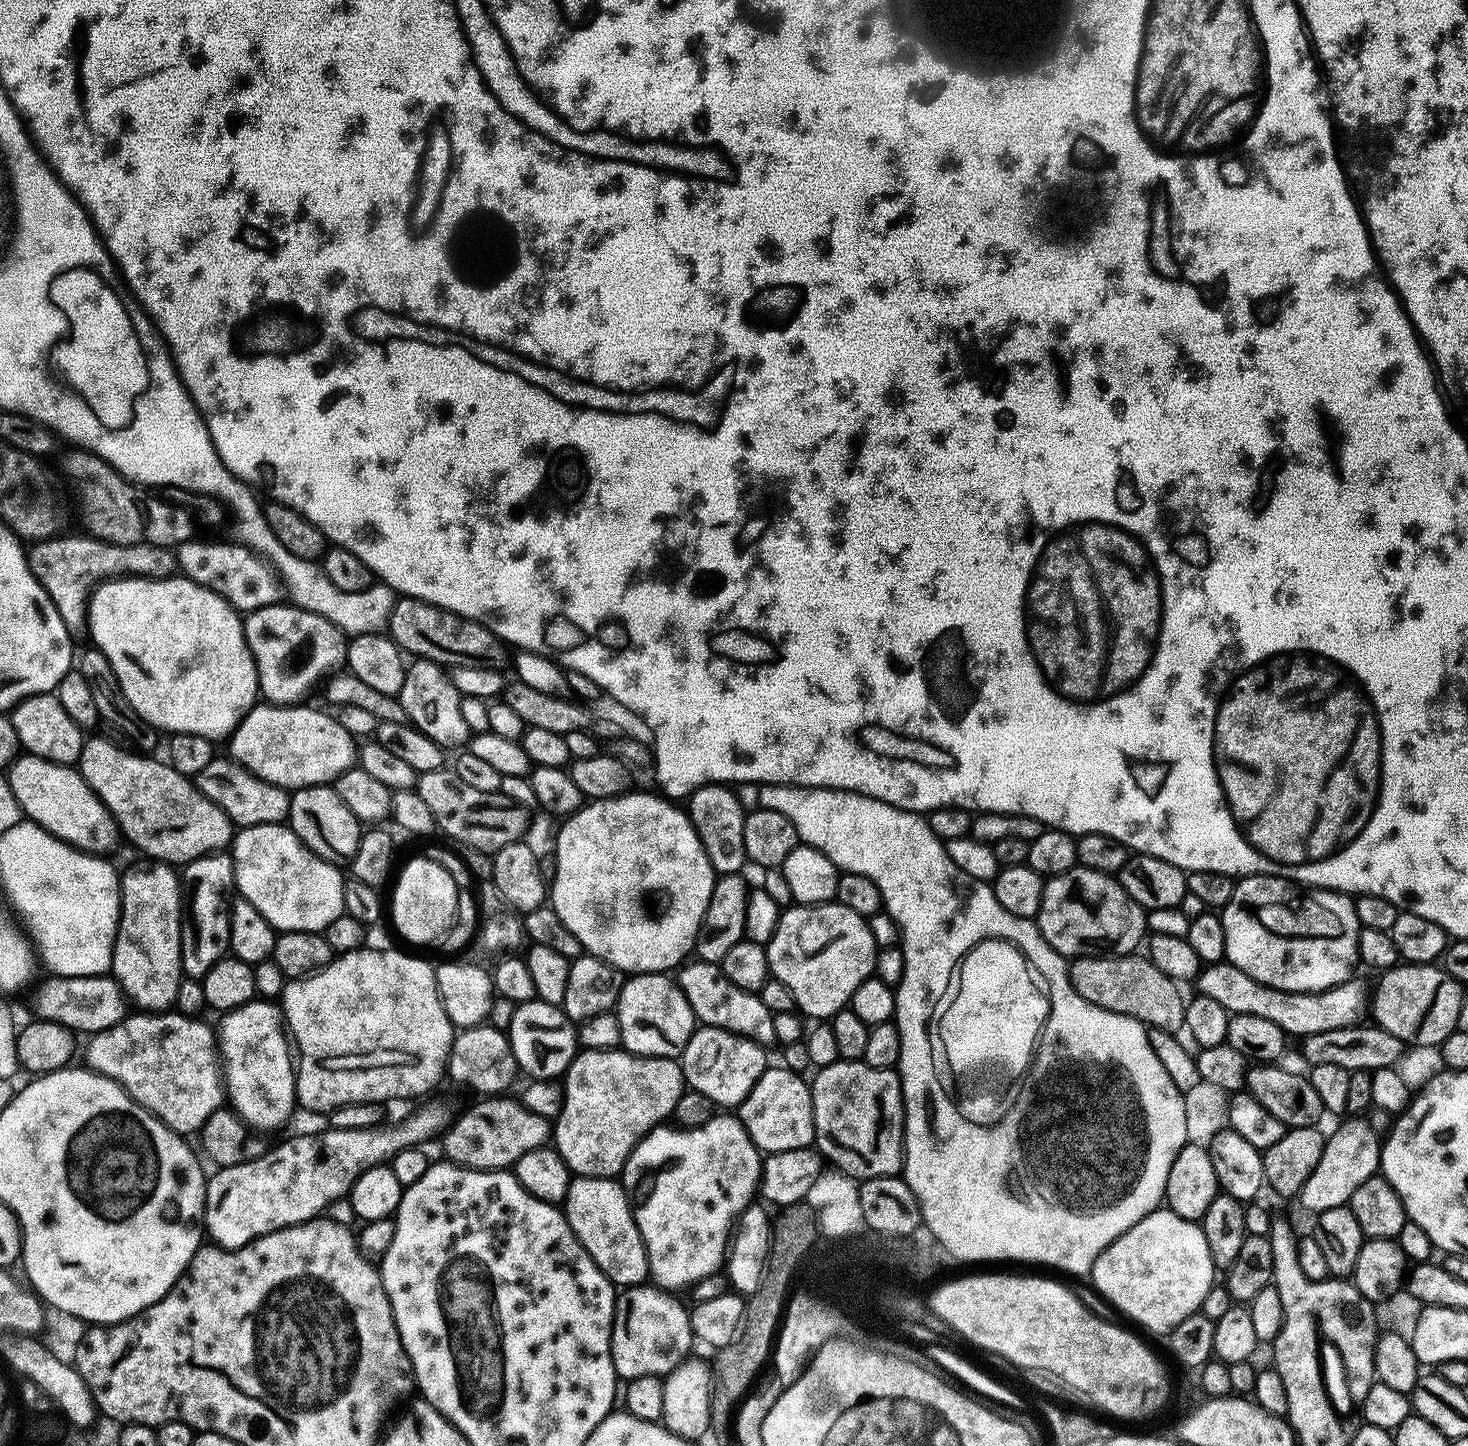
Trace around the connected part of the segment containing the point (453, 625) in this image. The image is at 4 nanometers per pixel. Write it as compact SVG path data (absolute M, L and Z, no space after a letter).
M412 596L397 599L388 619L387 631L401 650L409 653L412 651L413 657L432 660L441 666L478 666L500 672L510 664L509 645L493 634L485 624L467 620L449 608L439 608L424 600L415 600Z

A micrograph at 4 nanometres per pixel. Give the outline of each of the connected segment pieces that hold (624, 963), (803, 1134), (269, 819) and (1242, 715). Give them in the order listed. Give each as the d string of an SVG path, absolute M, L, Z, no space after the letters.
M632 790L625 795L614 796L610 800L593 800L585 803L579 811L573 812L563 821L565 824L561 826L560 833L556 832L554 836L556 875L550 880L550 907L556 911L558 918L562 918L562 922L566 922L566 930L570 930L574 938L578 938L581 949L587 955L597 956L605 965L624 974L667 973L672 970L668 968L679 969L693 955L696 936L699 935L703 926L703 918L707 912L718 873L712 868L710 858L706 858L706 850L688 818L687 811L683 807L675 808L672 805L675 803L663 795L651 796L648 792L636 791Z
M783 1066L765 1067L754 1082L750 1094L738 1105L740 1125L748 1132L761 1153L785 1152L809 1147L815 1141L816 1127L812 1113L812 1090L809 1081L799 1072Z
M213 758L210 766L202 770L194 778L200 793L210 798L222 809L233 825L240 828L253 828L259 824L279 824L288 819L289 793L277 784L258 778L244 765L231 758Z
M1276 660L1276 664L1268 664L1268 668L1258 664L1231 681L1214 713L1214 768L1224 787L1228 809L1234 819L1243 825L1244 839L1266 858L1279 864L1309 864L1324 860L1333 852L1353 844L1358 833L1376 817L1384 790L1384 781L1379 775L1380 765L1376 760L1346 760L1342 763L1336 760L1336 756L1348 748L1352 728L1356 728L1356 692L1352 692L1352 688L1340 680L1340 672L1336 672L1336 668L1328 668L1328 664L1316 664L1316 660Z

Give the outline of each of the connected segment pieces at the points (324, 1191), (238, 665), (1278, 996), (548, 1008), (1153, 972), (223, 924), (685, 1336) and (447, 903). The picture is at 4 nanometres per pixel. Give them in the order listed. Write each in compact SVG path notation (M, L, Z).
M432 1100L413 1116L393 1128L381 1126L366 1130L342 1130L329 1127L328 1132L284 1140L265 1156L253 1155L243 1164L217 1167L204 1186L203 1227L215 1243L225 1250L251 1244L260 1236L315 1220L335 1200L347 1197L352 1184L366 1169L391 1161L403 1148L423 1145L431 1136L439 1137L452 1124L454 1113L448 1104Z
M110 578L97 587L92 593L92 599L88 605L88 626L90 637L100 647L102 655L108 659L107 667L116 676L116 683L128 700L129 709L140 715L139 719L145 724L151 724L157 730L163 730L168 734L177 732L189 732L206 736L209 740L219 741L219 736L231 737L236 731L244 715L249 712L258 700L258 685L256 683L256 663L252 660L252 651L248 649L248 643L244 637L244 626L241 613L237 612L231 604L222 599L217 592L211 592L203 584L195 584L187 578Z
M1221 962L1207 965L1194 984L1200 987L1197 988L1199 995L1214 998L1214 1002L1222 1005L1231 1015L1258 1014L1258 1018L1274 1022L1274 1026L1278 1026L1289 1037L1303 1038L1361 1023L1363 1016L1360 1015L1364 1010L1366 1012L1370 1004L1370 988L1356 979L1349 978L1343 984L1327 988L1325 992L1283 992L1250 978L1250 974L1238 970L1238 966Z
M539 998L516 1005L514 1022L510 1022L506 1035L512 1044L517 1069L532 1080L563 1077L578 1055L577 1025L564 1013L563 1007L547 1004Z
M1143 955L1077 956L1068 964L1068 981L1079 996L1086 998L1086 1002L1126 1014L1148 1028L1164 1028L1168 1032L1184 1028L1186 996L1180 993L1181 985L1166 978L1166 974Z
M213 854L211 856L203 856L197 860L192 860L188 864L183 865L182 868L182 884L186 889L186 907L182 912L182 919L180 922L180 967L183 975L188 978L203 978L204 975L210 971L217 962L229 951L228 939L230 938L230 922L228 921L230 915L230 896L224 893L224 888L232 888L234 884L234 861L231 855L228 854Z
M628 1286L616 1297L616 1312L612 1316L612 1361L617 1377L627 1382L643 1376L663 1377L683 1364L694 1345L689 1309L675 1300L673 1293L651 1286Z
M420 854L416 856L404 869L395 877L396 889L392 892L392 904L390 900L390 916L396 923L396 928L412 944L428 944L431 940L439 941L444 933L452 926L453 920L456 919L456 887L454 878L438 866L438 862L428 859L427 855Z

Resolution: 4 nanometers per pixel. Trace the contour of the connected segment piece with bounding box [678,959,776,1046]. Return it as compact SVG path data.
M697 959L696 964L692 963L685 963L679 969L678 983L682 994L686 994L686 1002L690 1002L690 1010L694 1010L701 1025L733 1032L735 1036L744 1036L761 1046L776 1044L774 1013L766 1010L766 1002L762 1002L757 993L734 986L719 963L708 963L701 959Z

